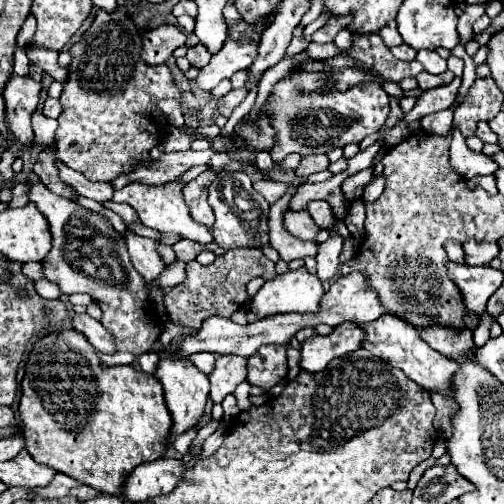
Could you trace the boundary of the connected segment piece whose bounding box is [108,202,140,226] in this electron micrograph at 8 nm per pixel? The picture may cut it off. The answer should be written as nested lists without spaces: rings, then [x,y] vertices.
[[[108,202],[108,208],[110,210],[114,210],[122,220],[124,220],[124,224],[126,226],[130,226],[130,224],[134,224],[134,222],[140,222],[140,218],[136,216],[136,212],[134,212],[134,208],[130,208],[128,204],[116,204],[116,202]]]

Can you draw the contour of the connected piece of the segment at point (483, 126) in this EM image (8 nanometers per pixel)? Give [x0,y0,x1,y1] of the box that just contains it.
[476,122,498,144]

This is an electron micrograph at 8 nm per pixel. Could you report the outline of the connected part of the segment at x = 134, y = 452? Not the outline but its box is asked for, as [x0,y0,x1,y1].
[20,330,172,496]

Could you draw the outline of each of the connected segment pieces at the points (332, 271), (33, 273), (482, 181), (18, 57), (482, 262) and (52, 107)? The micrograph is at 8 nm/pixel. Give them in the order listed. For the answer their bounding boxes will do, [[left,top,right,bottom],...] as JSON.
[[316,232,342,282],[22,262,43,280],[468,176,498,194],[14,48,30,76],[464,242,500,266],[42,98,62,118]]

